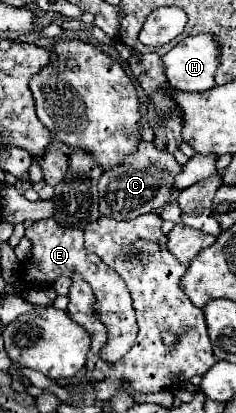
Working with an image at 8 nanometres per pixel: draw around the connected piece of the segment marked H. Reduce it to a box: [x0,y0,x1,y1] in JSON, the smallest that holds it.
[163,34,219,92]

